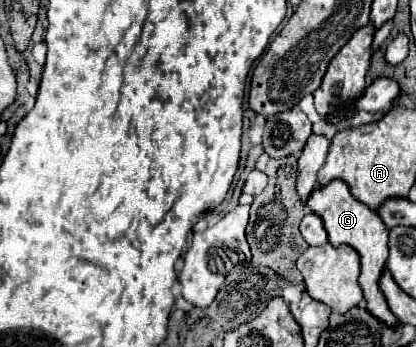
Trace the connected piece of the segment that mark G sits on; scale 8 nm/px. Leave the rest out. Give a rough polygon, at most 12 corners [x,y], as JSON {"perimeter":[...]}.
{"perimeter":[[344,181],[316,189],[308,203],[328,241],[358,251],[366,309],[388,327],[378,279],[388,259],[388,227],[354,199]]}

